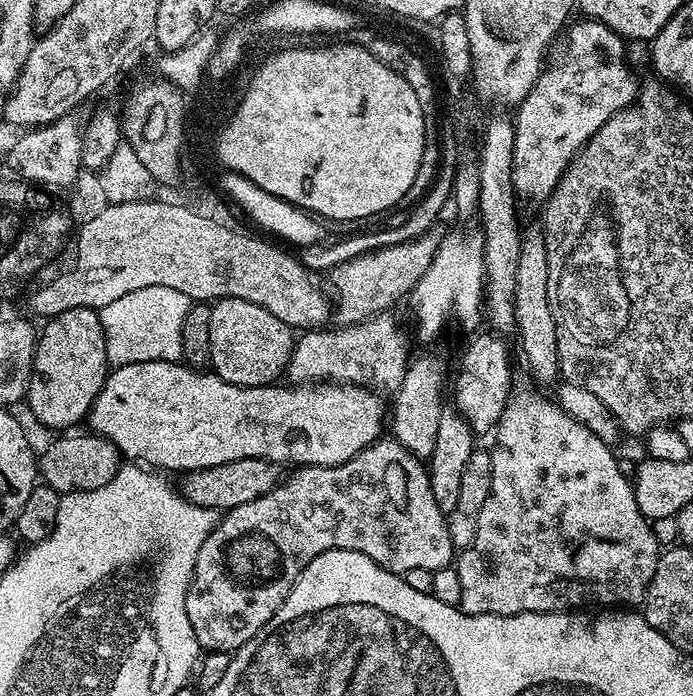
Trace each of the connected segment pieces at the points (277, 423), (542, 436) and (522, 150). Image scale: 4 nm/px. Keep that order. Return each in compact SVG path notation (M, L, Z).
M151 360L150 362L134 362L133 364L122 364L113 367L107 378L104 379L102 390L98 398L92 404L92 411L86 417L86 424L89 424L91 431L98 436L105 436L120 452L121 457L130 459L132 462L139 462L144 466L151 466L156 470L169 468L172 472L187 474L197 468L209 468L210 466L222 466L226 462L234 462L242 458L258 458L259 460L270 460L277 466L292 464L291 466L315 466L318 468L329 468L344 464L350 458L354 458L362 449L368 448L381 439L380 423L386 420L385 397L379 391L371 388L362 388L359 384L338 384L335 382L309 382L299 386L287 386L279 388L279 383L273 382L254 386L253 388L243 388L237 384L226 382L223 378L213 374L208 370L197 370L188 367L183 362L175 360Z
M513 387L512 396L508 400L506 410L500 416L500 423L494 429L496 445L490 448L492 465L494 466L494 482L490 482L490 498L482 505L478 514L478 534L474 534L474 542L463 549L455 557L454 567L462 585L462 598L459 609L467 616L517 616L523 612L567 612L584 610L587 604L604 604L600 606L640 606L644 603L644 595L650 586L650 578L654 578L654 570L660 561L662 545L656 541L652 533L653 525L638 510L638 502L634 498L633 481L624 477L620 464L609 444L598 438L594 431L588 430L582 422L578 422L570 414L563 411L555 399L547 400L540 392L532 388Z
M580 18L580 21L574 24L563 33L564 45L555 49L556 57L554 52L530 94L526 94L526 98L515 109L516 148L512 151L512 177L521 201L547 201L585 142L610 117L621 112L623 108L629 108L638 99L638 83L636 84L636 76L632 73L633 65L628 58L624 37L610 30L610 26L600 20Z

